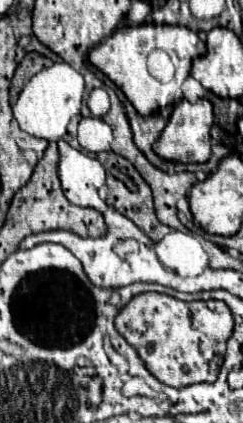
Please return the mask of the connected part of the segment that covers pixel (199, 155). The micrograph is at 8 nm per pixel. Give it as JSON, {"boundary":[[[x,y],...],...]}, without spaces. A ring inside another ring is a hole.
{"boundary":[[[182,99],[170,119],[168,125],[164,127],[160,139],[154,143],[154,151],[168,161],[178,161],[178,163],[206,163],[210,159],[210,127],[214,123],[214,113],[212,113],[212,103],[208,99],[198,99],[196,103],[190,103]]]}

